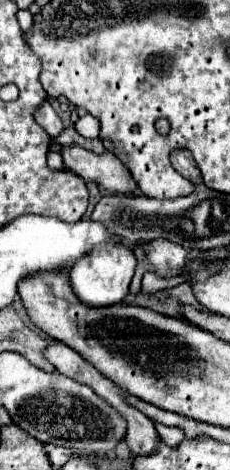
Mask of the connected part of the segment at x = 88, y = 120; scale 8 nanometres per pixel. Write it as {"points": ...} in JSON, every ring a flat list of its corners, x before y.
{"points":[[83,115,77,123,75,123,75,129,79,135,87,137,87,139,95,139,99,137,99,121,93,117,93,115]]}

